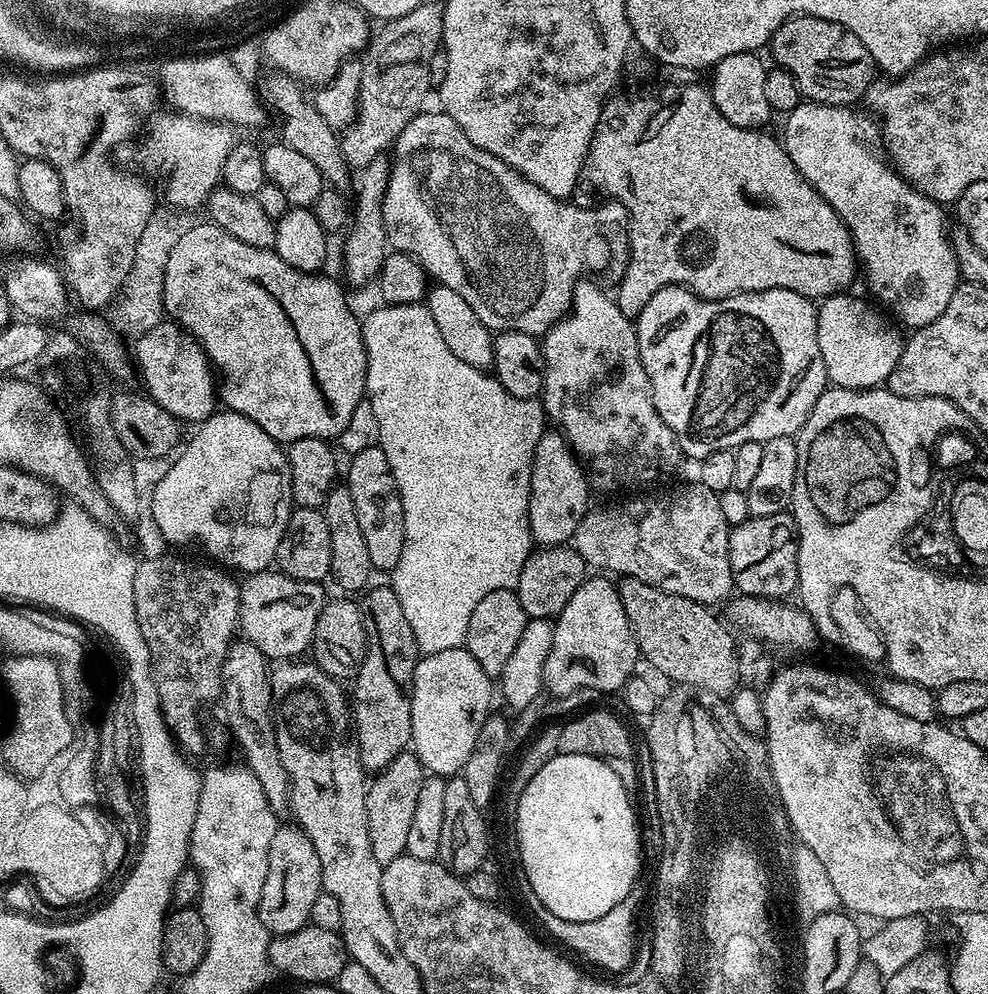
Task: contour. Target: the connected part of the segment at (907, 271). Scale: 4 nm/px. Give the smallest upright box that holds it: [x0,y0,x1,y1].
[782,102,962,330]

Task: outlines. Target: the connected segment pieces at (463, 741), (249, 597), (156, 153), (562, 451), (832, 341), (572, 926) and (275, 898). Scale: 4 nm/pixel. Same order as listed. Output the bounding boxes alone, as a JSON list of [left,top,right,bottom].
[[411,648,493,778],[239,570,326,662],[139,110,234,208],[528,430,590,546],[816,294,904,388],[528,895,638,974],[258,826,322,937]]

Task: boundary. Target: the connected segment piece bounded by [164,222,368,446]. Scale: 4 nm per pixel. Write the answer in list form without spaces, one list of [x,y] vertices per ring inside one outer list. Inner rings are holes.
[[[203,222],[204,224],[196,224],[193,228],[188,228],[179,233],[177,241],[174,242],[173,250],[170,251],[170,256],[166,261],[165,266],[165,278],[164,278],[164,311],[173,321],[179,323],[180,327],[188,333],[189,336],[198,341],[201,348],[204,349],[205,354],[208,356],[209,361],[215,364],[215,367],[220,371],[224,370],[224,377],[219,377],[218,380],[218,400],[221,405],[227,411],[237,412],[242,414],[246,418],[250,418],[250,422],[254,422],[258,426],[262,426],[262,430],[266,430],[266,434],[270,434],[270,438],[274,438],[276,443],[281,446],[287,446],[292,444],[295,440],[301,440],[302,438],[318,438],[319,440],[326,440],[329,442],[335,441],[335,436],[340,436],[348,428],[348,423],[352,420],[352,415],[356,412],[356,407],[359,406],[360,400],[365,399],[366,396],[366,381],[368,379],[368,355],[364,349],[364,334],[362,331],[361,321],[356,320],[354,313],[348,309],[348,300],[344,297],[344,292],[331,280],[330,277],[324,276],[325,274],[313,274],[312,286],[318,288],[318,296],[324,296],[324,306],[332,312],[332,318],[338,320],[338,334],[340,334],[340,342],[342,342],[342,358],[338,360],[338,378],[336,382],[332,384],[332,394],[330,398],[320,392],[320,371],[312,366],[312,356],[310,352],[304,350],[304,342],[298,342],[298,334],[294,334],[294,330],[290,328],[288,320],[284,320],[284,312],[280,312],[280,308],[276,306],[274,298],[276,294],[292,294],[292,292],[270,292],[268,288],[262,292],[258,288],[258,276],[260,272],[266,272],[266,270],[288,270],[288,264],[282,262],[282,258],[272,248],[258,248],[256,246],[246,246],[246,242],[238,242],[238,238],[234,238],[234,234],[226,234],[226,230],[222,230],[211,222]],[[216,336],[225,344],[228,348],[216,348]]]

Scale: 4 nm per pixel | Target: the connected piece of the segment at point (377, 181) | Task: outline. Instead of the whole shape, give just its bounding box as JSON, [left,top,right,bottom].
[343,158,390,288]

